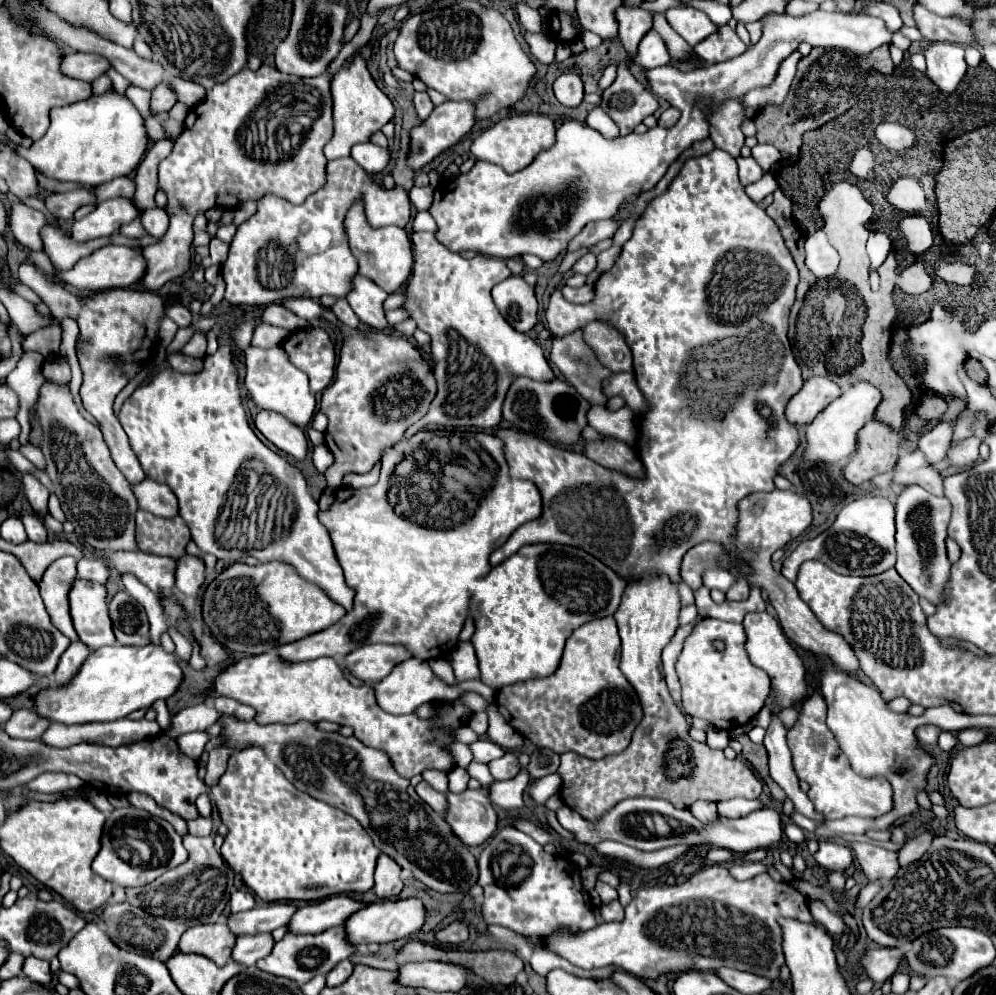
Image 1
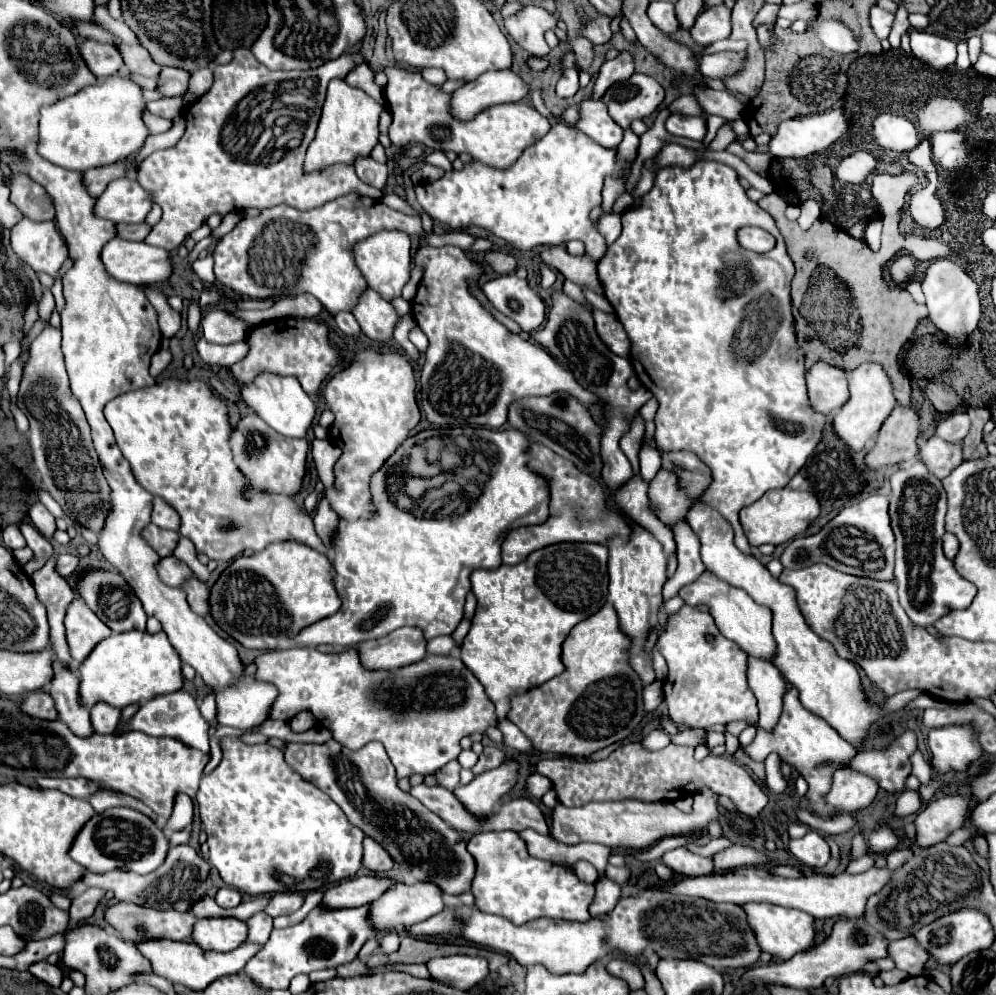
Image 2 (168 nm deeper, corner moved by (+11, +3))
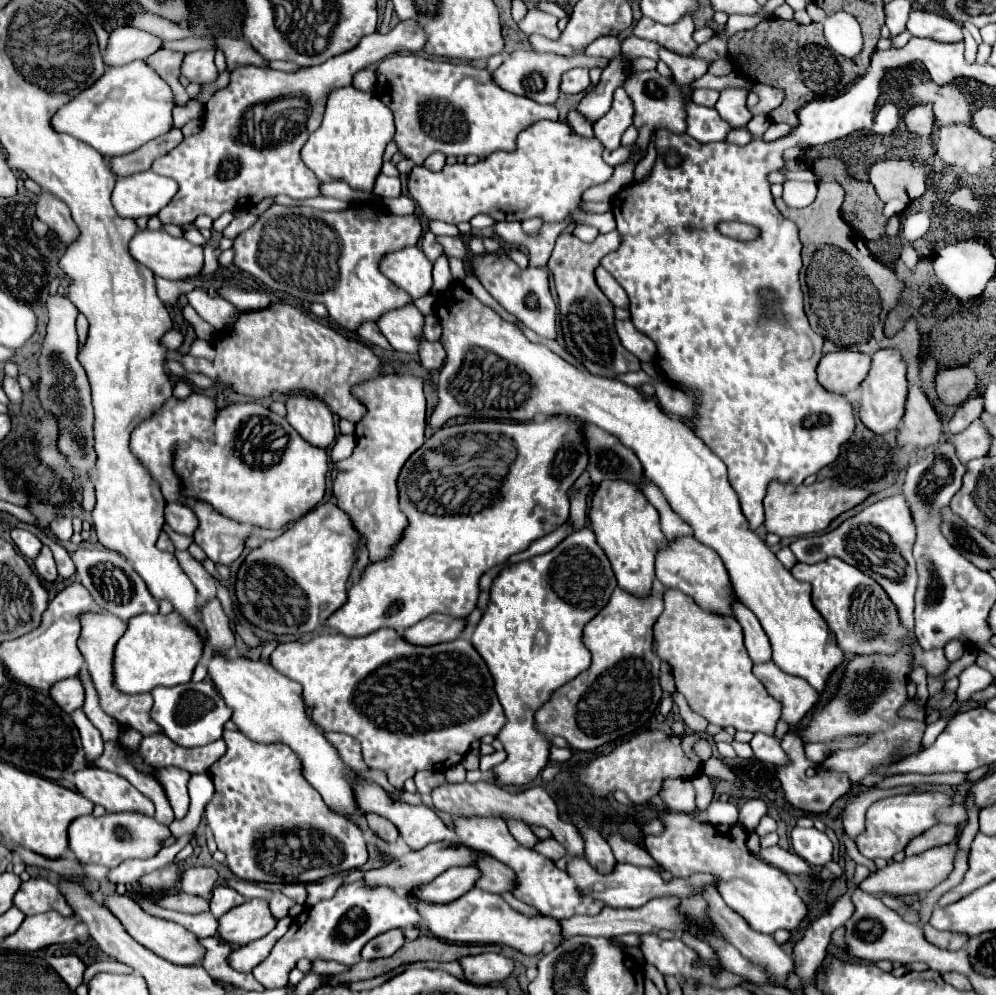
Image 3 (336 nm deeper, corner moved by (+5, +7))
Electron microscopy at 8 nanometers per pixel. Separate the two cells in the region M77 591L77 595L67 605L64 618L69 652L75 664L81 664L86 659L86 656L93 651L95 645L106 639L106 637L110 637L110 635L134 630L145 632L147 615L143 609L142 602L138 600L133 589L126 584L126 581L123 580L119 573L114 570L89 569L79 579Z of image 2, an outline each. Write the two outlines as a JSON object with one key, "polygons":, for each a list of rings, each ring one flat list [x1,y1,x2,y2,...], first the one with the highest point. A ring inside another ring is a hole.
{"polygons":[[[89,569,79,579,77,591,77,595,82,597,86,605,94,611,100,621,113,631,113,634,127,633,134,630,145,632,147,615,142,602,138,600,133,589,126,584,119,573,114,570]],[[78,595,67,605,64,626,70,656,77,665,86,659,97,643,113,635,113,631]]]}

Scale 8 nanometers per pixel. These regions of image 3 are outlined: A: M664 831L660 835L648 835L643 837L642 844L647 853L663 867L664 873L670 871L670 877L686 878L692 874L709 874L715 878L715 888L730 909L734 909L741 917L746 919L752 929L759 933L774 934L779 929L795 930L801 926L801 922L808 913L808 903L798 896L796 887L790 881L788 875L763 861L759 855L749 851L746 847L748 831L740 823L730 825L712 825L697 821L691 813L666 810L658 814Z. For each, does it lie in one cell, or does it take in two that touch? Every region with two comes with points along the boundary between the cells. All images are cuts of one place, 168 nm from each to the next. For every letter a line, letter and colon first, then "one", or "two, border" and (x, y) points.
A: one

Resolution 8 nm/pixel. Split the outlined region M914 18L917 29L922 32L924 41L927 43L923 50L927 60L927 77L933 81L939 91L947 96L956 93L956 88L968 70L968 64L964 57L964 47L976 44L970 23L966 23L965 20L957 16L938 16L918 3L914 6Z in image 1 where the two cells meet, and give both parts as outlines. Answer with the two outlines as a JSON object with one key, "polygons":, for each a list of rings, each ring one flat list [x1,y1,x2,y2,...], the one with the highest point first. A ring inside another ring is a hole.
{"polygons":[[[917,3,914,6,914,18,916,27,922,32,925,43,941,41,964,46,976,44,970,23,966,23,957,16,938,16]],[[941,41,927,43,924,47,926,75,947,96,956,93,956,88,968,70,964,47,961,44]]]}

